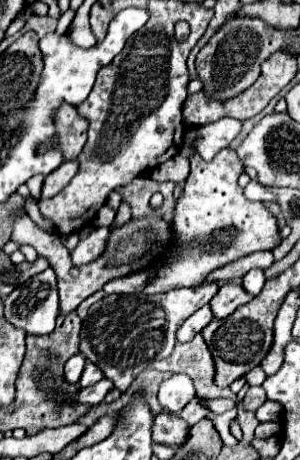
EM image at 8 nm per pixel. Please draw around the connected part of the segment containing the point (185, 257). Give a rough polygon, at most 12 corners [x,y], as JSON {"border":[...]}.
{"border":[[225,147],[191,173],[171,249],[107,295],[197,287],[215,267],[281,243],[277,217],[245,199]]}

